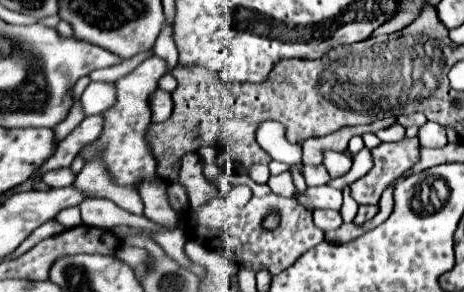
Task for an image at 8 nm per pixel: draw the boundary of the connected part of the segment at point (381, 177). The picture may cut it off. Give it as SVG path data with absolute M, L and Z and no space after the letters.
M403 138L399 142L381 142L371 148L373 168L349 184L351 196L357 204L377 204L383 190L389 188L419 160L419 140Z

